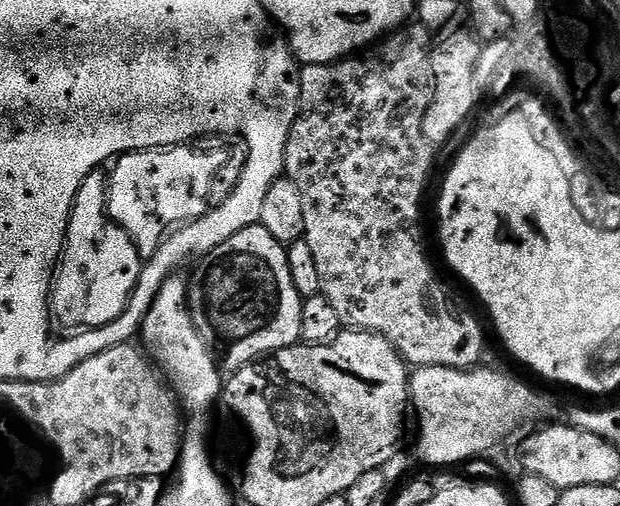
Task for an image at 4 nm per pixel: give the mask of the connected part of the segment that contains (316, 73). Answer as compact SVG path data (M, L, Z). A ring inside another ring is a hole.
M418 22L411 23L392 31L358 54L335 60L331 64L302 65L299 110L284 150L285 176L297 186L301 214L305 214L302 239L306 240L309 250L313 250L313 262L317 262L317 274L321 274L323 287L321 294L329 298L329 303L337 309L337 314L343 319L344 325L351 330L381 334L398 350L408 365L415 368L445 366L469 369L482 361L479 359L483 356L483 344L479 340L463 340L463 324L459 321L458 314L451 309L451 304L447 301L447 292L443 289L434 266L427 261L427 252L423 249L423 232L419 229L419 207L423 204L423 191L427 188L427 179L430 178L431 167L435 164L436 149L423 129L427 111L434 98L435 78L431 65L432 29Z

